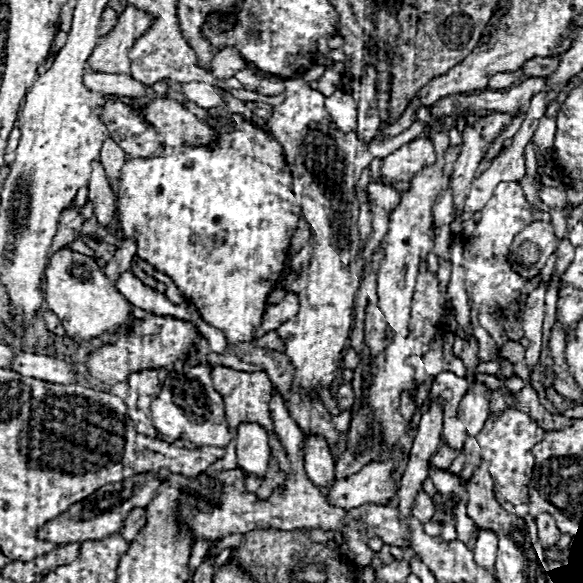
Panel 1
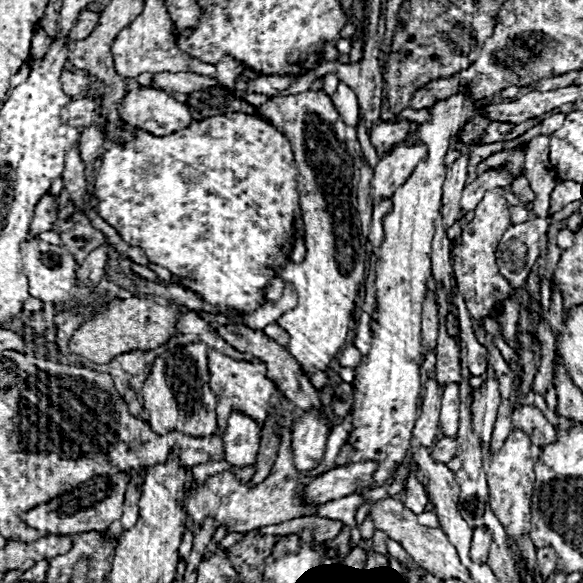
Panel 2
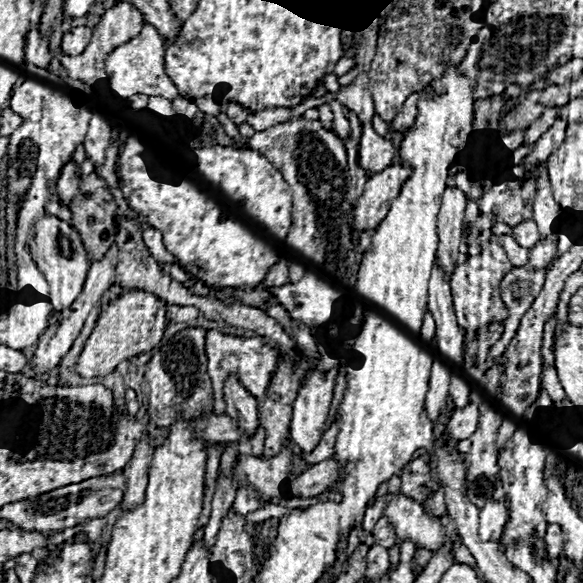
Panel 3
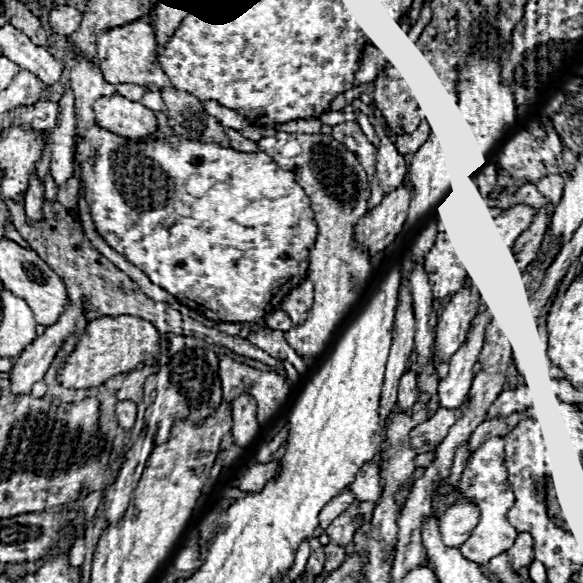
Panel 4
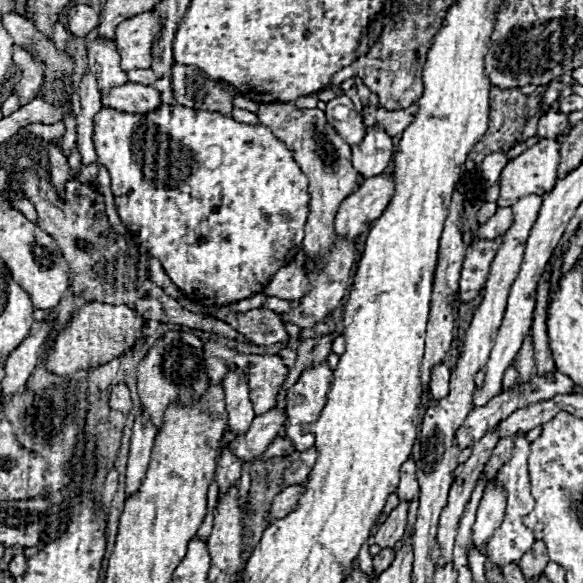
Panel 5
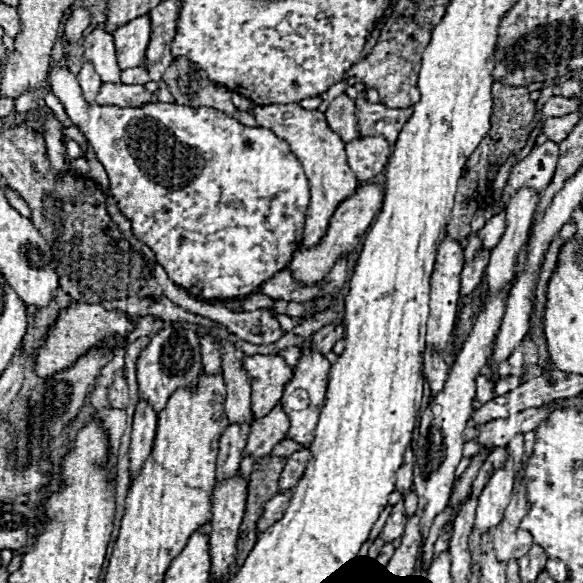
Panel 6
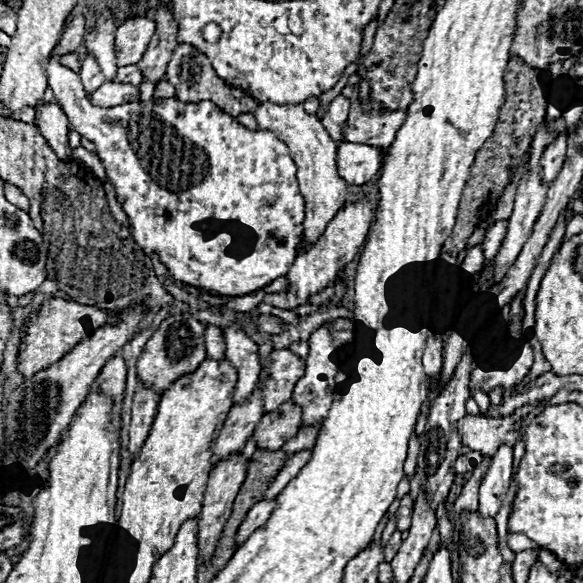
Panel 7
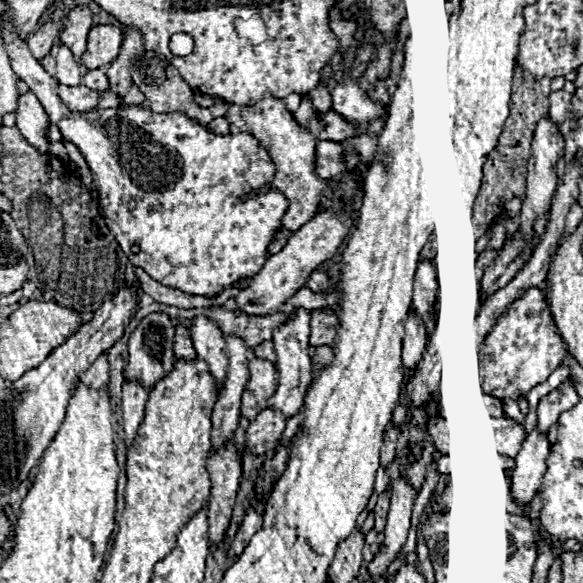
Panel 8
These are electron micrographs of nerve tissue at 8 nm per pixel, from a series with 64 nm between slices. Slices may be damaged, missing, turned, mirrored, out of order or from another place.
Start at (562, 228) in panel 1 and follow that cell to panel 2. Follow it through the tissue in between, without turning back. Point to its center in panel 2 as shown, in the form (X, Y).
(539, 172)

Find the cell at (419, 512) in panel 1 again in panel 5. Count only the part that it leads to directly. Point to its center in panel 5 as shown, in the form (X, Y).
(408, 490)

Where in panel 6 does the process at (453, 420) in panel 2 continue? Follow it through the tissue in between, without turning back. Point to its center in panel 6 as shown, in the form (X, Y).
(436, 371)

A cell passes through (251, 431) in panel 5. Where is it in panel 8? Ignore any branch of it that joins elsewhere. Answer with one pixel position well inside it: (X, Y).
(266, 430)

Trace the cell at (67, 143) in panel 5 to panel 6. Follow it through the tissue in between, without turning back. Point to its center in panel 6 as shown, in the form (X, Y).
(52, 102)

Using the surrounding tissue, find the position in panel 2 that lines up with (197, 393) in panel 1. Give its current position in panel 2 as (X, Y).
(190, 380)

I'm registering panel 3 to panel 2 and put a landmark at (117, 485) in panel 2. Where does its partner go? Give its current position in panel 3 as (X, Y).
(119, 477)

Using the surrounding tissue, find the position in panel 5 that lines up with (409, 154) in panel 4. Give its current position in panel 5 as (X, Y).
(401, 133)

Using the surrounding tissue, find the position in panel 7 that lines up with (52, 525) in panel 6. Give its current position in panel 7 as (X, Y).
(55, 524)

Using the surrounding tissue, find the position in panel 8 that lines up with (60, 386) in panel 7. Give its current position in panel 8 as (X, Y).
(50, 388)

